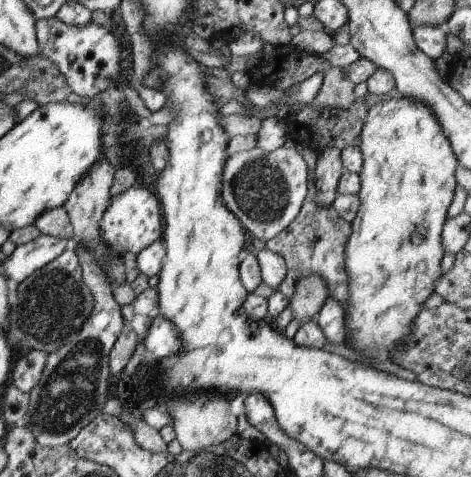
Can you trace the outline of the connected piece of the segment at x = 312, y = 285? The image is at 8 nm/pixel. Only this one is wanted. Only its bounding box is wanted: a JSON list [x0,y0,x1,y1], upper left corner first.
[288,274,327,323]

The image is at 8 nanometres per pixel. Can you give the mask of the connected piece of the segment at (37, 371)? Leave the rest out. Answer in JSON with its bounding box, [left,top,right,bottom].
[9,349,46,393]

